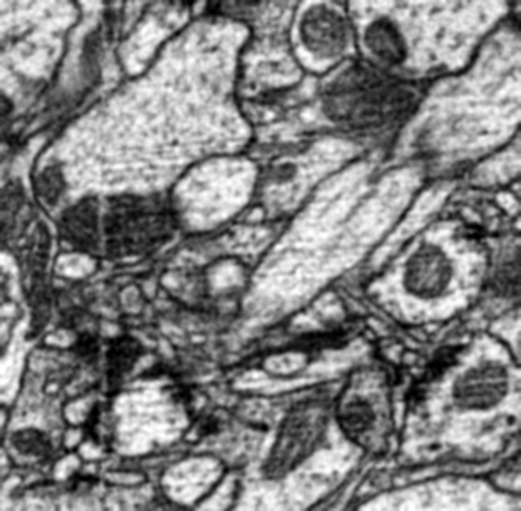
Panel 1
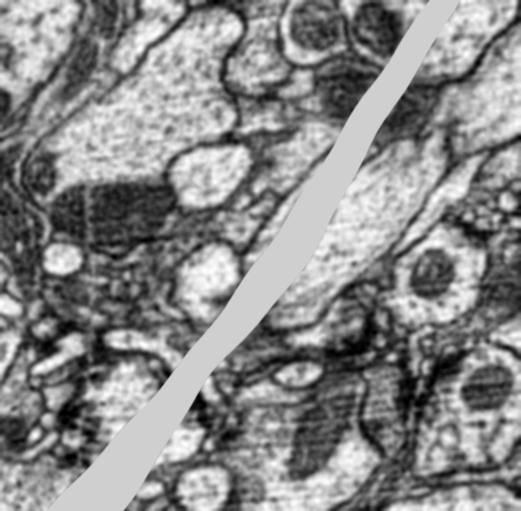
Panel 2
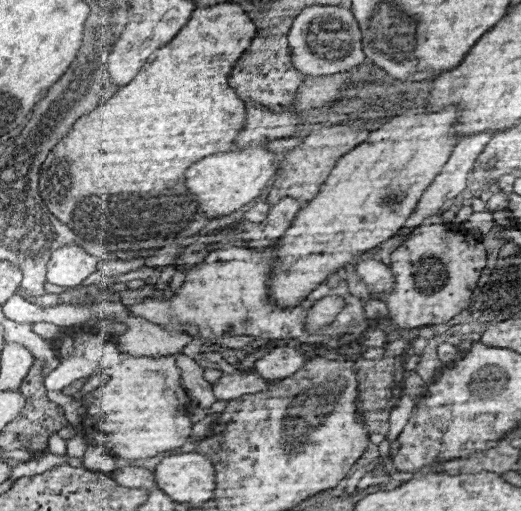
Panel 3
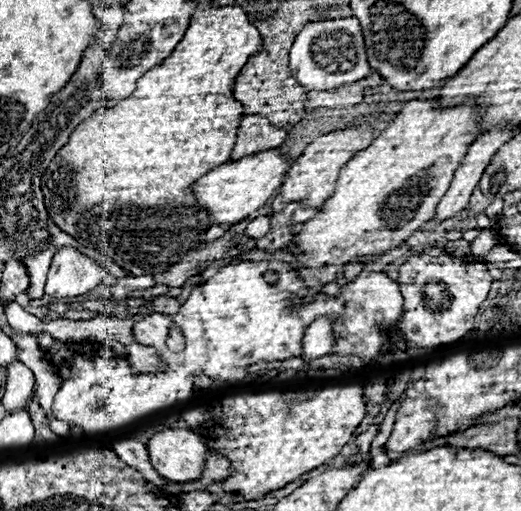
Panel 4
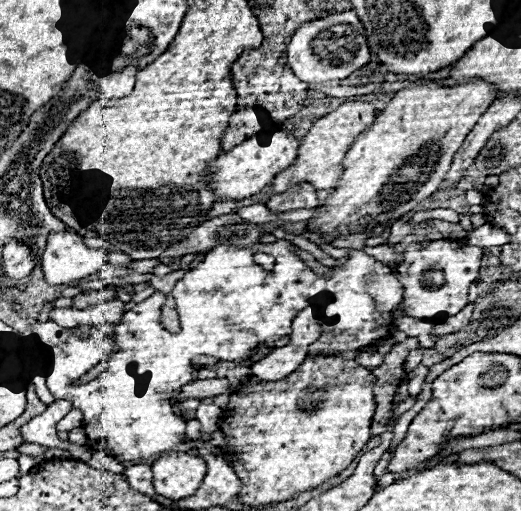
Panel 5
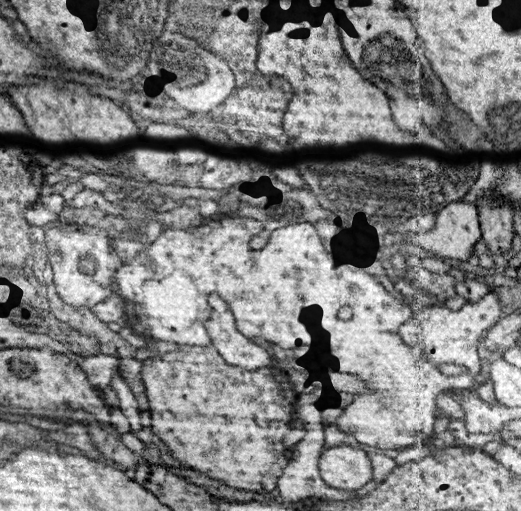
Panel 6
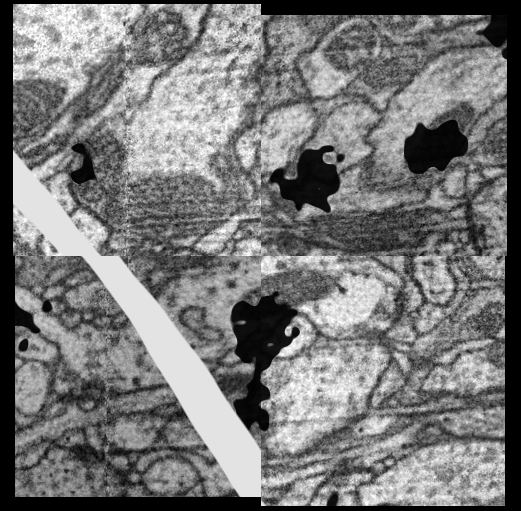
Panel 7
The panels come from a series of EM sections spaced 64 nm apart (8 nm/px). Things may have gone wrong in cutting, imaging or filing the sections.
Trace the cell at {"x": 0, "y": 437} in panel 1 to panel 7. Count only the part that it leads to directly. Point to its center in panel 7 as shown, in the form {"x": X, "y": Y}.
{"x": 29, "y": 388}

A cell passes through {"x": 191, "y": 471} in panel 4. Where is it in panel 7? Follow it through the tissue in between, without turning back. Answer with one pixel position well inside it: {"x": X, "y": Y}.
{"x": 169, "y": 478}

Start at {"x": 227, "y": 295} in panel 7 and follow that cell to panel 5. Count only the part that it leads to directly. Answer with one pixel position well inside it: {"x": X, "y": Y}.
{"x": 228, "y": 307}

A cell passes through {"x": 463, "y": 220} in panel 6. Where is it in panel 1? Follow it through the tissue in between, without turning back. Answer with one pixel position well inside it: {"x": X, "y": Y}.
{"x": 72, "y": 266}

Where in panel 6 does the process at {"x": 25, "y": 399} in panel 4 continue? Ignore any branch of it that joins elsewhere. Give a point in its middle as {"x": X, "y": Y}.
{"x": 514, "y": 357}

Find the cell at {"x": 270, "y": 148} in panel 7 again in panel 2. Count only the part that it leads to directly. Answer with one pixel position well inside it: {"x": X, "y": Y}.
{"x": 206, "y": 176}

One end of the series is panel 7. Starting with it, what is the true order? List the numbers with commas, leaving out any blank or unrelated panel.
7, 6, 5, 4, 3, 2, 1

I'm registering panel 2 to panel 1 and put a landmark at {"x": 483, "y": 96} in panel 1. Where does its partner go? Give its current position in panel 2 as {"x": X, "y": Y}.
{"x": 492, "y": 102}

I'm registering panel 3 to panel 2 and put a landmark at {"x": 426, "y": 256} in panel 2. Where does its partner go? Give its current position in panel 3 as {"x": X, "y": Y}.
{"x": 423, "y": 254}

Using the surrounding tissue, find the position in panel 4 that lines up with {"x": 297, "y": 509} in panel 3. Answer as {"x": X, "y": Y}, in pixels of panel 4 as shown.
{"x": 293, "y": 490}

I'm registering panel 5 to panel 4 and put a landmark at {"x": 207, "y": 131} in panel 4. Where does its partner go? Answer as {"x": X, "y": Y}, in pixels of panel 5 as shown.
{"x": 204, "y": 119}

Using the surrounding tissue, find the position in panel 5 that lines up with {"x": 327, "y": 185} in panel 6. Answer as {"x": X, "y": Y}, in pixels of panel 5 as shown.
{"x": 193, "y": 212}

